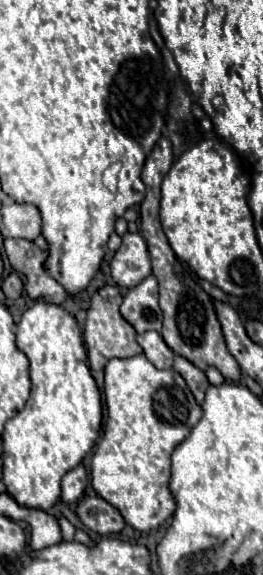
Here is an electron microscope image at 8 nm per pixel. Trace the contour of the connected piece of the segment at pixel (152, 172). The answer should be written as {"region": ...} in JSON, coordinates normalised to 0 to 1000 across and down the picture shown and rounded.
{"region":[[[612,240],[582,264],[567,268],[544,299],[536,299],[536,313],[559,323],[551,334],[551,348],[536,351],[536,410],[559,421],[567,431],[567,449],[574,449],[574,463],[582,463],[582,480],[605,490],[605,532],[620,539],[620,591],[635,595],[635,602],[711,623],[719,630],[734,630],[749,640],[787,640],[787,637],[817,637],[856,661],[886,661],[901,664],[916,657],[916,643],[901,626],[871,616],[856,588],[848,588],[848,574],[825,553],[825,539],[810,529],[810,518],[757,497],[757,480],[696,456],[665,445],[665,438],[650,435],[620,400],[612,400],[612,386],[605,386],[605,351],[612,351],[612,317],[627,310],[627,303],[643,299],[658,285],[658,268],[650,268],[650,247],[635,240]]]}

